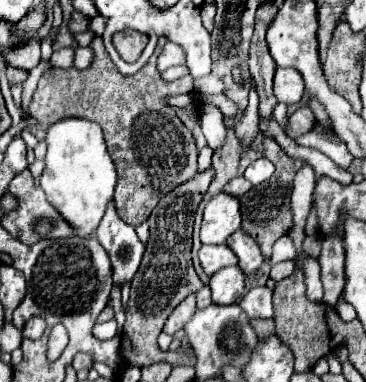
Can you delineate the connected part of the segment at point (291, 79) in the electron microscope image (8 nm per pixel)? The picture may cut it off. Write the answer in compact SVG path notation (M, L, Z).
M276 68L274 74L274 94L280 102L292 106L298 104L304 94L304 80L300 72L292 68Z

